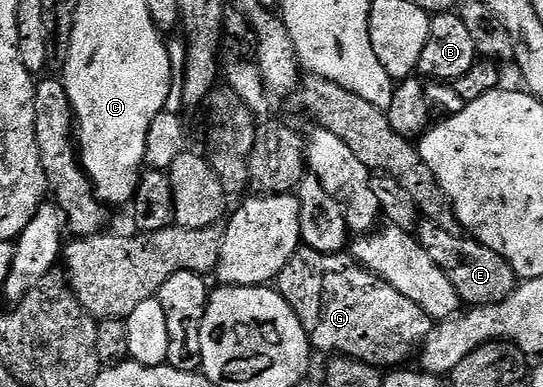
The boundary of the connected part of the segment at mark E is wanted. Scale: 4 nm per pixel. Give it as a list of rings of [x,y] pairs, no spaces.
[[[425,223],[420,226],[419,240],[427,255],[431,255],[431,259],[435,259],[439,267],[443,267],[447,279],[455,283],[455,289],[459,291],[462,302],[470,306],[498,305],[500,301],[508,301],[519,284],[519,278],[507,263],[507,259],[495,255],[495,251],[483,247],[468,235],[448,233]]]

